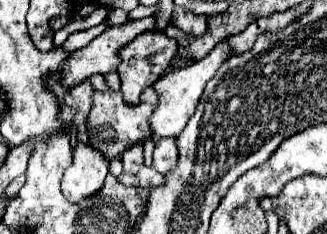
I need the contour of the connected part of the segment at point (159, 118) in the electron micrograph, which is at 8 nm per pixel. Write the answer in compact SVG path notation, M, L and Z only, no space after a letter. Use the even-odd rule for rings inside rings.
M221 41L221 43L215 45L215 49L207 57L203 57L197 63L191 63L183 69L173 69L171 73L163 75L153 85L157 95L159 95L159 105L157 105L157 109L153 111L153 115L149 119L153 135L157 135L157 137L177 137L183 131L183 127L187 125L189 117L193 115L193 111L199 103L199 97L205 89L205 83L213 77L213 73L219 69L219 65L223 61L227 61L227 57L229 57L229 45L227 45L227 41Z

